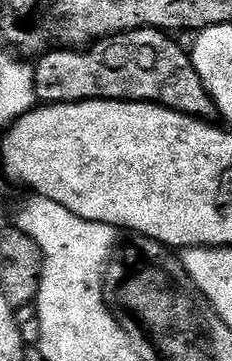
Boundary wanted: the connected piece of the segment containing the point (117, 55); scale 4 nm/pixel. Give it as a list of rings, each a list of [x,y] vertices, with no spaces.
[[[133,29],[106,37],[85,49],[54,49],[43,53],[33,62],[38,100],[47,105],[73,101],[147,101],[149,105],[162,105],[189,117],[213,118],[216,113],[214,101],[194,70],[191,54],[187,50],[185,53],[170,37],[173,36],[160,29]]]

